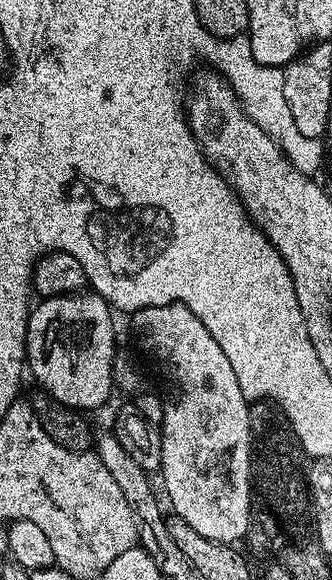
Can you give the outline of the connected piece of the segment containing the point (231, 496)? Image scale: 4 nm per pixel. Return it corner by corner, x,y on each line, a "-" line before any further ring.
166,304
138,308
130,317
131,324
143,335
147,348
167,367
176,392
163,408
159,472
163,476
163,488
171,499
170,511
181,517
197,534
216,540
219,544
234,545
242,541
251,527
251,427
249,426
249,402
237,386
237,374
225,358
217,338
205,330
205,322
183,304

